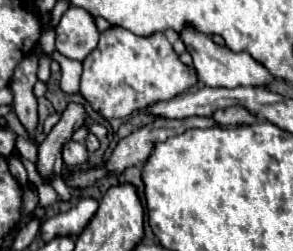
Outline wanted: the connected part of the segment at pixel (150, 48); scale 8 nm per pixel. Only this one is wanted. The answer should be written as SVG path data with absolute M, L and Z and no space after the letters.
M112 26L100 34L98 48L84 60L84 74L80 80L80 94L104 118L124 118L134 110L170 100L198 84L196 70L180 62L172 44L164 34L150 38L136 36L126 28Z

